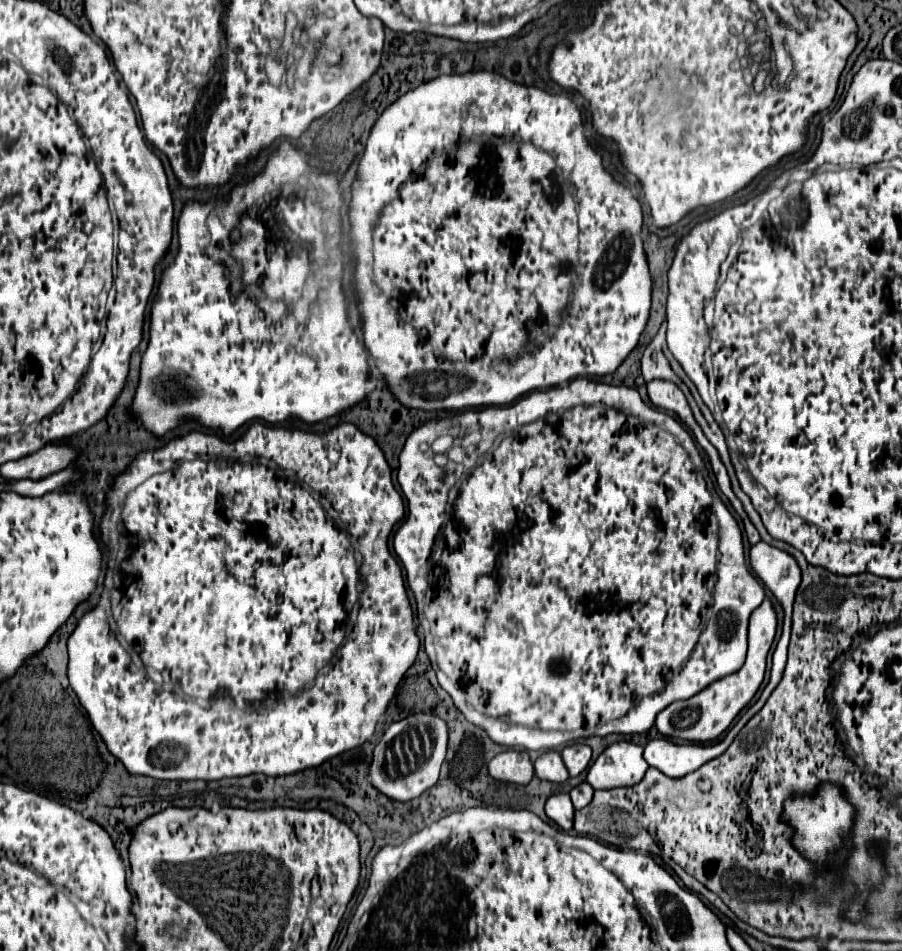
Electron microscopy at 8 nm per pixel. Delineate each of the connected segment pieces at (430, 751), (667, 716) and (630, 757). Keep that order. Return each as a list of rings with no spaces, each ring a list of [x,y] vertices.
[[[435,710],[411,714],[399,722],[393,722],[373,750],[373,762],[369,768],[371,784],[385,796],[401,802],[421,796],[439,780],[439,770],[447,752],[447,740],[447,722],[439,718]]]
[[[763,600],[763,604],[749,618],[749,652],[743,668],[723,680],[717,680],[715,684],[709,684],[703,692],[697,692],[691,700],[677,700],[675,704],[669,704],[663,712],[657,714],[657,722],[655,722],[657,730],[663,736],[673,736],[691,742],[707,742],[723,734],[733,722],[733,718],[749,704],[749,700],[759,690],[765,676],[765,660],[773,644],[775,630],[777,630],[775,610],[769,600]]]
[[[631,742],[607,746],[587,772],[587,782],[595,790],[609,790],[637,784],[649,764],[643,760],[643,748]]]

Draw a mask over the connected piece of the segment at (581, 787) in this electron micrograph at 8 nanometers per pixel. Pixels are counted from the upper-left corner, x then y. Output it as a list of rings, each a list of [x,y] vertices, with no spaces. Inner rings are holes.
[[[581,782],[581,784],[577,784],[569,794],[571,794],[571,800],[573,800],[575,810],[579,810],[579,808],[585,808],[585,806],[591,802],[591,798],[593,798],[593,788],[591,788],[587,782]]]

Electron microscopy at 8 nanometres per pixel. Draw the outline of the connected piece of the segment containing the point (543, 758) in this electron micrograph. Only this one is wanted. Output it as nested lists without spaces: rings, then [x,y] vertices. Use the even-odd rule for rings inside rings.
[[[557,750],[543,752],[535,760],[535,774],[541,780],[549,780],[549,782],[565,782],[569,778],[569,772],[567,772],[567,768],[563,764],[561,752],[557,752]]]

